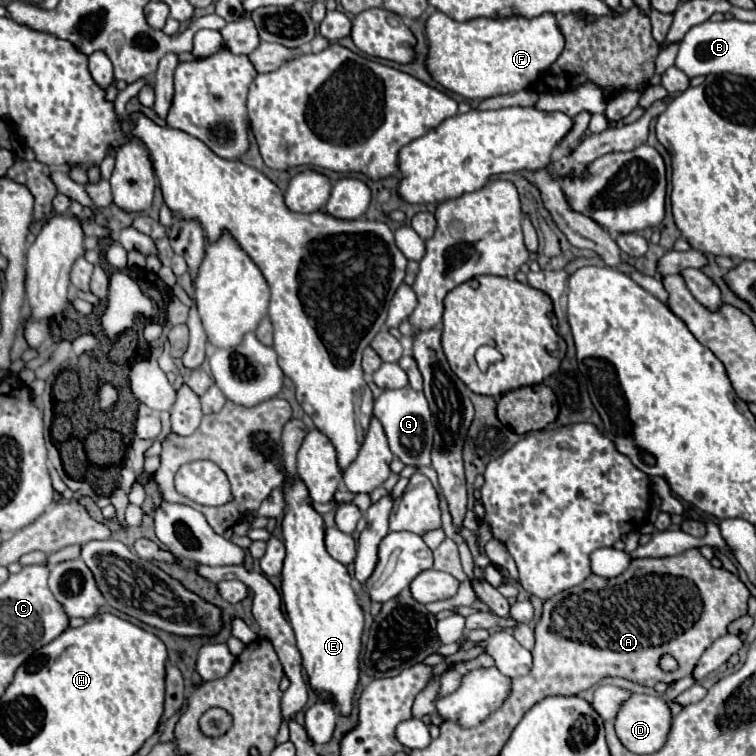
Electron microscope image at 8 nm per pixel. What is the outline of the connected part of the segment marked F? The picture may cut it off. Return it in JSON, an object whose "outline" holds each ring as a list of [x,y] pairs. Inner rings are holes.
{"outline":[[[434,12],[426,20],[428,70],[436,82],[464,98],[492,98],[526,90],[556,62],[564,50],[564,34],[554,14],[536,18],[472,18],[458,22],[444,12]]]}

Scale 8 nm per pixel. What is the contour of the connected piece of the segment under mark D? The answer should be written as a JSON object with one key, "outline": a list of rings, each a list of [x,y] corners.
{"outline":[[[634,694],[628,702],[624,702],[620,714],[614,720],[616,734],[620,742],[634,754],[654,754],[658,752],[670,732],[672,726],[672,712],[668,708],[668,702],[662,696],[646,696],[646,694]]]}

